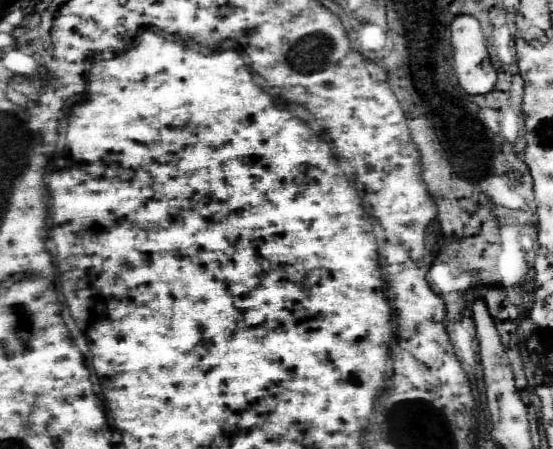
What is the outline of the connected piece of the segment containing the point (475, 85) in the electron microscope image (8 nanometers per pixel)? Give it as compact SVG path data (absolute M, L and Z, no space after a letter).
M457 16L451 22L451 46L453 46L453 70L467 94L487 94L493 90L497 82L497 72L489 60L489 52L485 46L485 36L481 32L481 24L473 16Z

